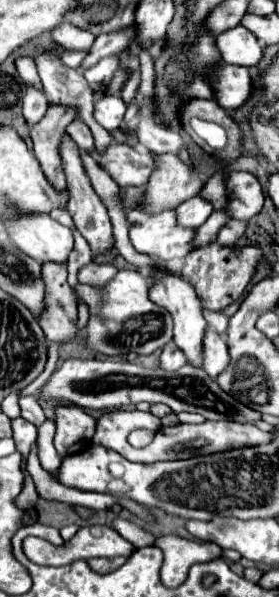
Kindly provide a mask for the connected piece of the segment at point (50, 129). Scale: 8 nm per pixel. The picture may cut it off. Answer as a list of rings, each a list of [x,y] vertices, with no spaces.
[[[53,103],[47,109],[45,117],[29,129],[35,145],[35,157],[41,165],[41,171],[57,191],[63,191],[65,187],[63,169],[59,163],[59,151],[57,151],[59,139],[65,133],[65,127],[75,119],[75,115],[77,115],[75,107],[59,107]]]

